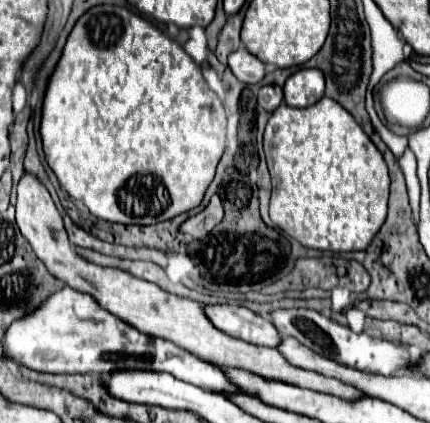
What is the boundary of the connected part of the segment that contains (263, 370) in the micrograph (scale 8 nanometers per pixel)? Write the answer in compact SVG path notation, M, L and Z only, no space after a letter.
M25 173L17 185L17 227L21 229L23 237L31 243L37 257L41 257L41 261L47 265L47 269L57 279L61 279L63 283L67 283L69 287L73 287L81 293L91 293L103 309L109 309L113 315L131 323L145 335L169 339L175 345L191 351L193 355L197 355L209 363L221 365L221 367L245 369L245 371L257 373L259 377L265 377L265 379L285 381L289 385L313 389L319 393L329 393L329 395L335 395L335 397L347 399L347 401L357 401L357 399L365 397L365 393L361 393L361 389L357 389L349 383L337 381L333 377L325 377L321 373L313 373L309 369L297 369L295 365L289 365L277 349L251 345L247 341L241 341L241 339L229 337L227 333L221 333L205 317L205 305L201 305L197 301L191 301L191 299L185 299L179 295L171 295L149 281L143 281L143 279L131 277L129 273L123 273L121 269L91 265L89 261L79 257L75 253L75 247L67 239L67 231L63 227L61 213L57 211L47 187L31 173Z

